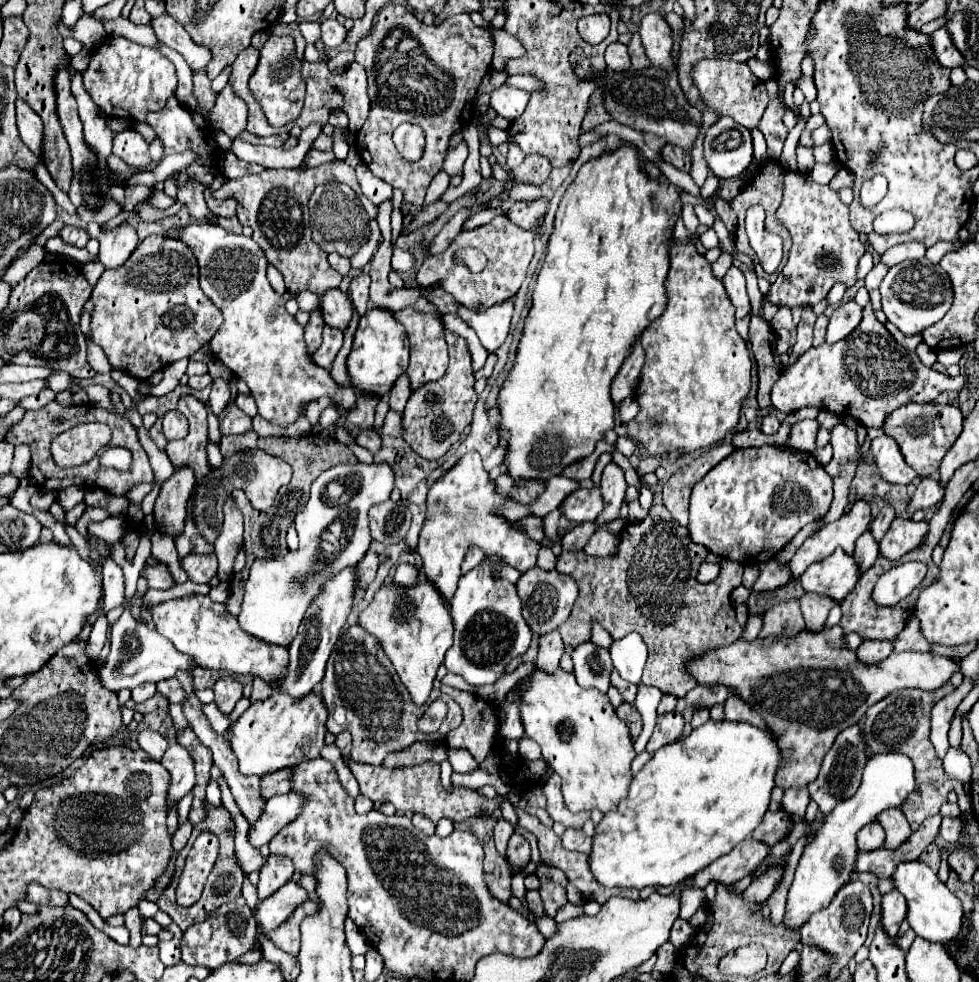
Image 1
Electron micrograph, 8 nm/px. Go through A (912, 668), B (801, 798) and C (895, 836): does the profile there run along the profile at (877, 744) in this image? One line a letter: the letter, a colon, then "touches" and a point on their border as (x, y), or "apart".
A: touches (901, 689)
B: apart
C: touches (906, 819)

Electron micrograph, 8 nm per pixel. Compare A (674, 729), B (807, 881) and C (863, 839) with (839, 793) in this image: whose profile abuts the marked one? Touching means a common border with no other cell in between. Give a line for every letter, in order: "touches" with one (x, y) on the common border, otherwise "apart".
A: apart
B: touches (850, 794)
C: apart

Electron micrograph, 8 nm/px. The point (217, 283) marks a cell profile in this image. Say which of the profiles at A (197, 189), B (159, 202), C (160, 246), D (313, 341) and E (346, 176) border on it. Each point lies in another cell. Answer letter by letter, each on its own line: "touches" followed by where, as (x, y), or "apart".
A: touches (206, 222)
B: apart
C: touches (201, 287)
D: touches (305, 341)
E: touches (261, 248)

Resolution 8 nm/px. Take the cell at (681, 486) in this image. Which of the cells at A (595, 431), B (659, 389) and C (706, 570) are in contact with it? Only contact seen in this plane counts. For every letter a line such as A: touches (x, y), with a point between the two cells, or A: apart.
A: apart
B: touches (717, 444)
C: apart

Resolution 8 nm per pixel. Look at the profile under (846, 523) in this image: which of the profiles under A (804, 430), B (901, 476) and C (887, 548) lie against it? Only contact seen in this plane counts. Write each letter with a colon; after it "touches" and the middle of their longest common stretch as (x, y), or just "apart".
A: apart
B: apart
C: apart

